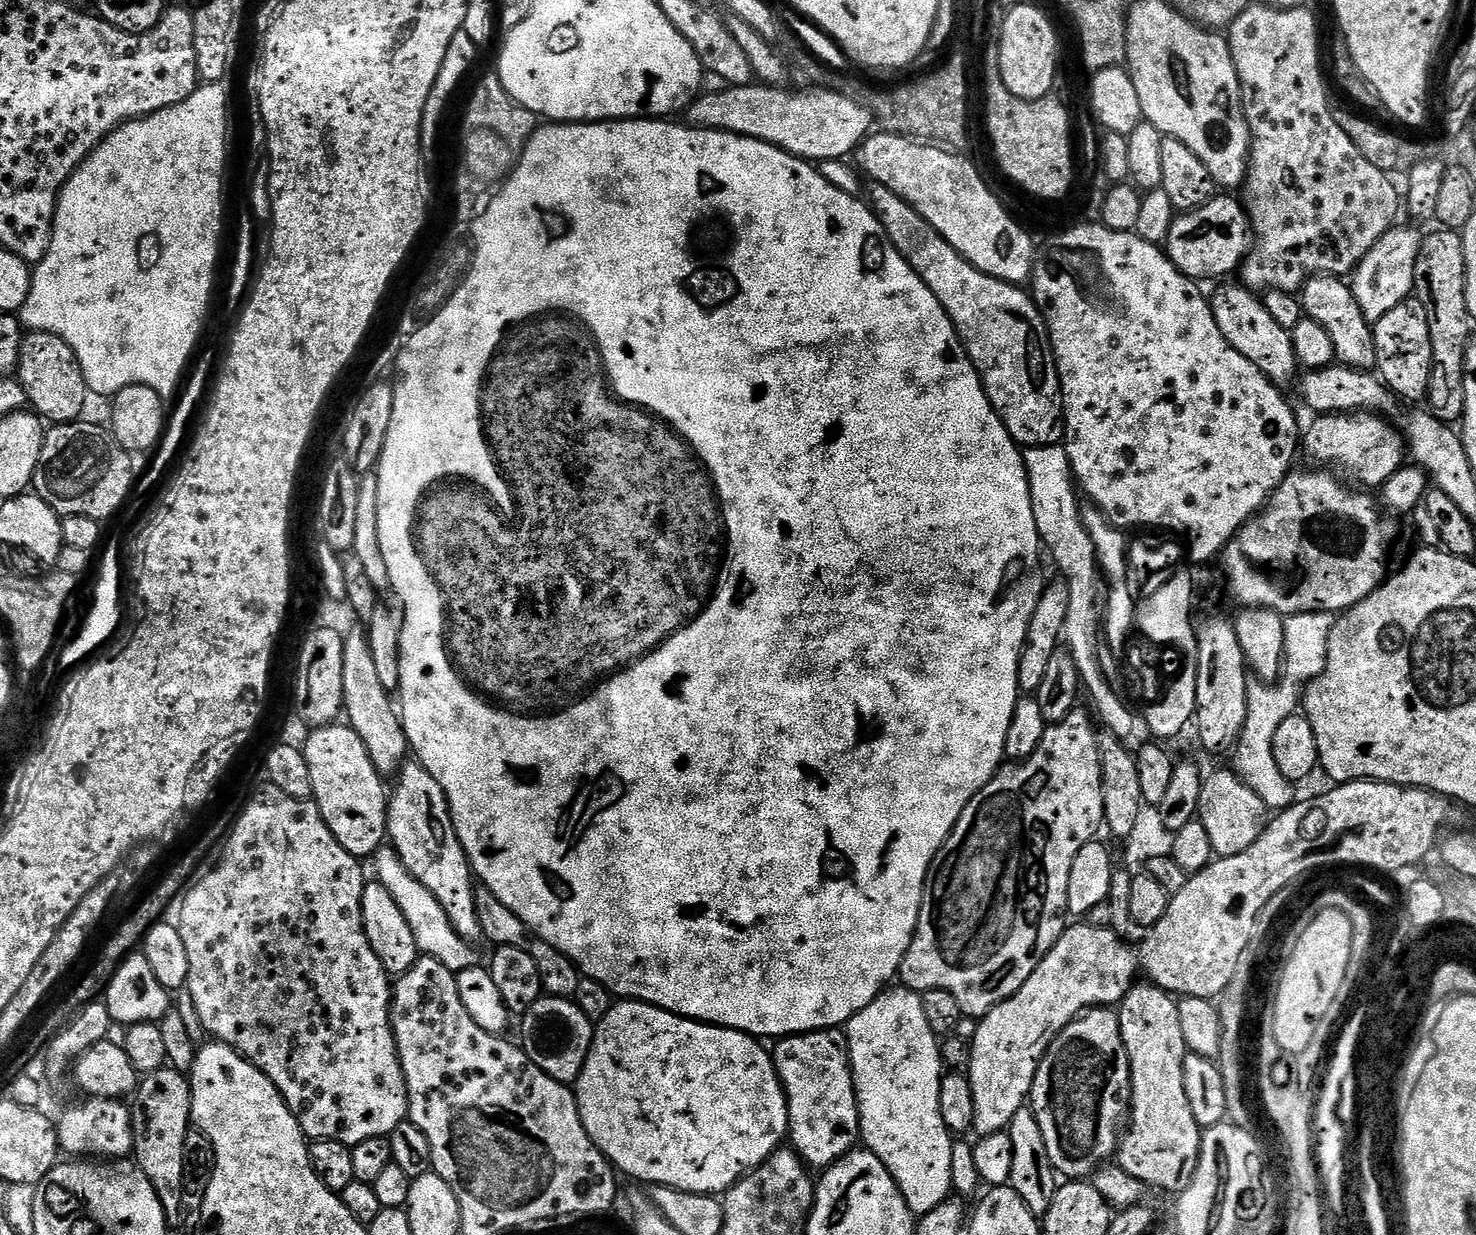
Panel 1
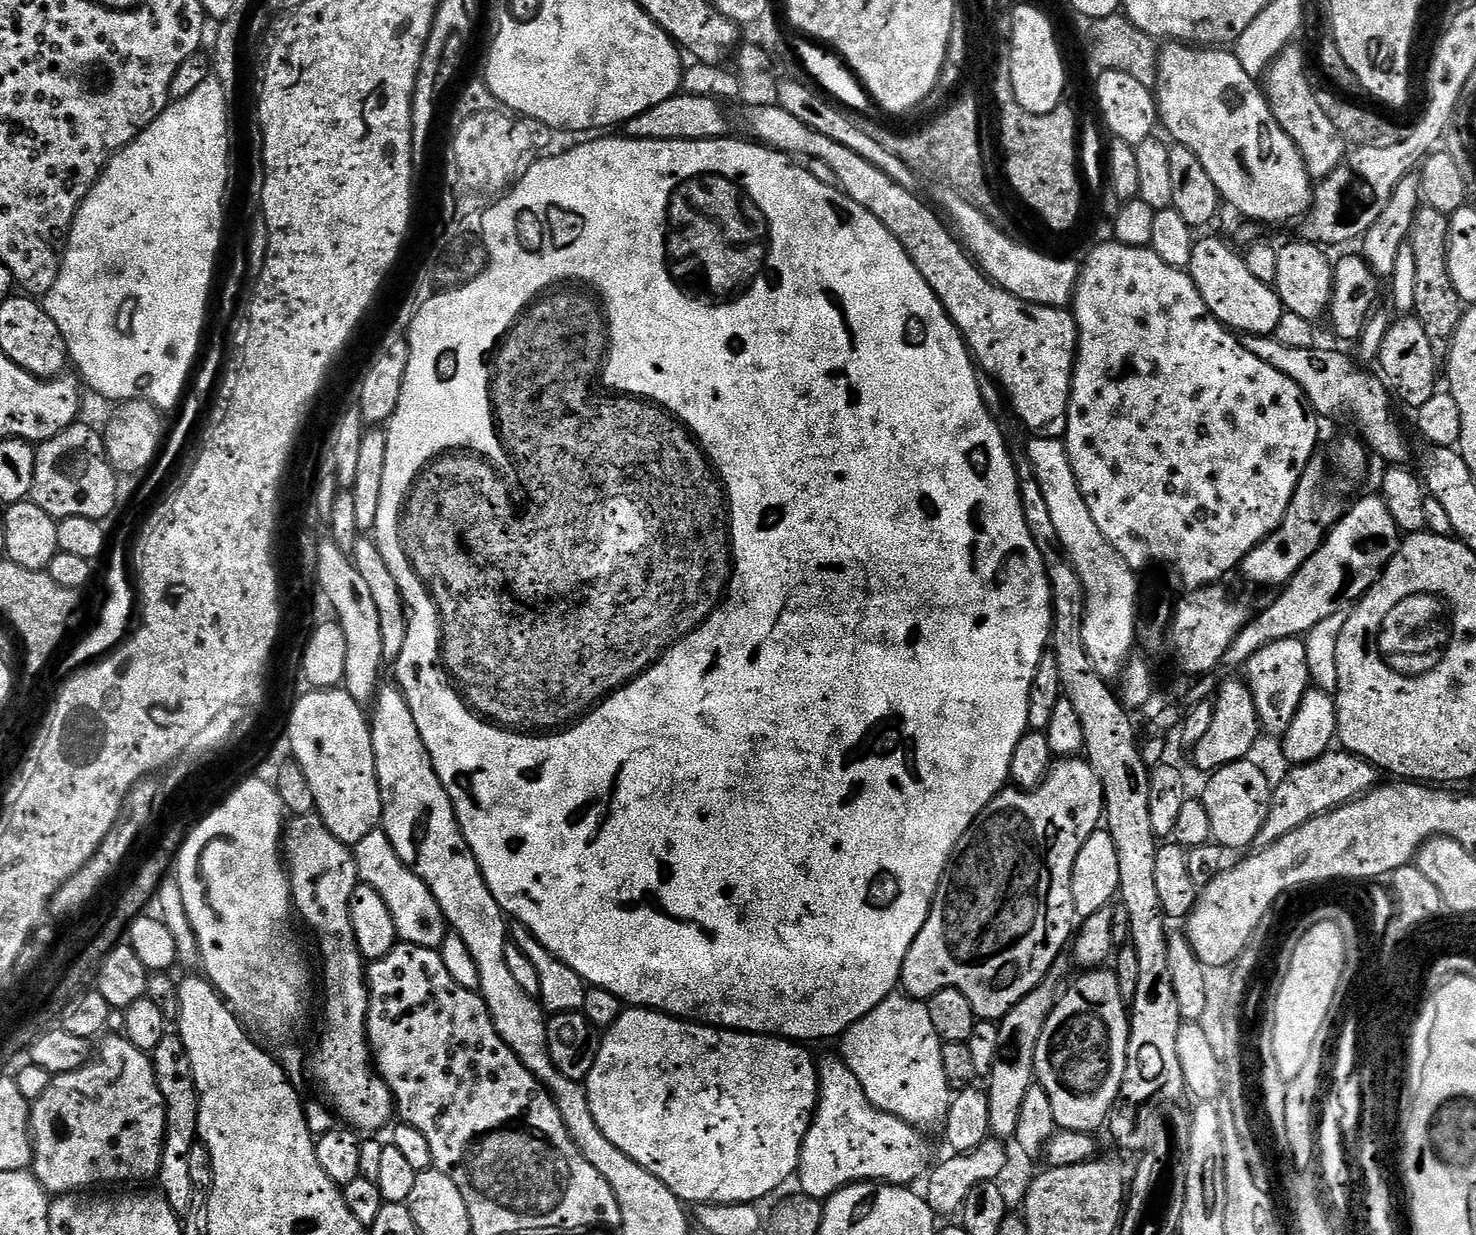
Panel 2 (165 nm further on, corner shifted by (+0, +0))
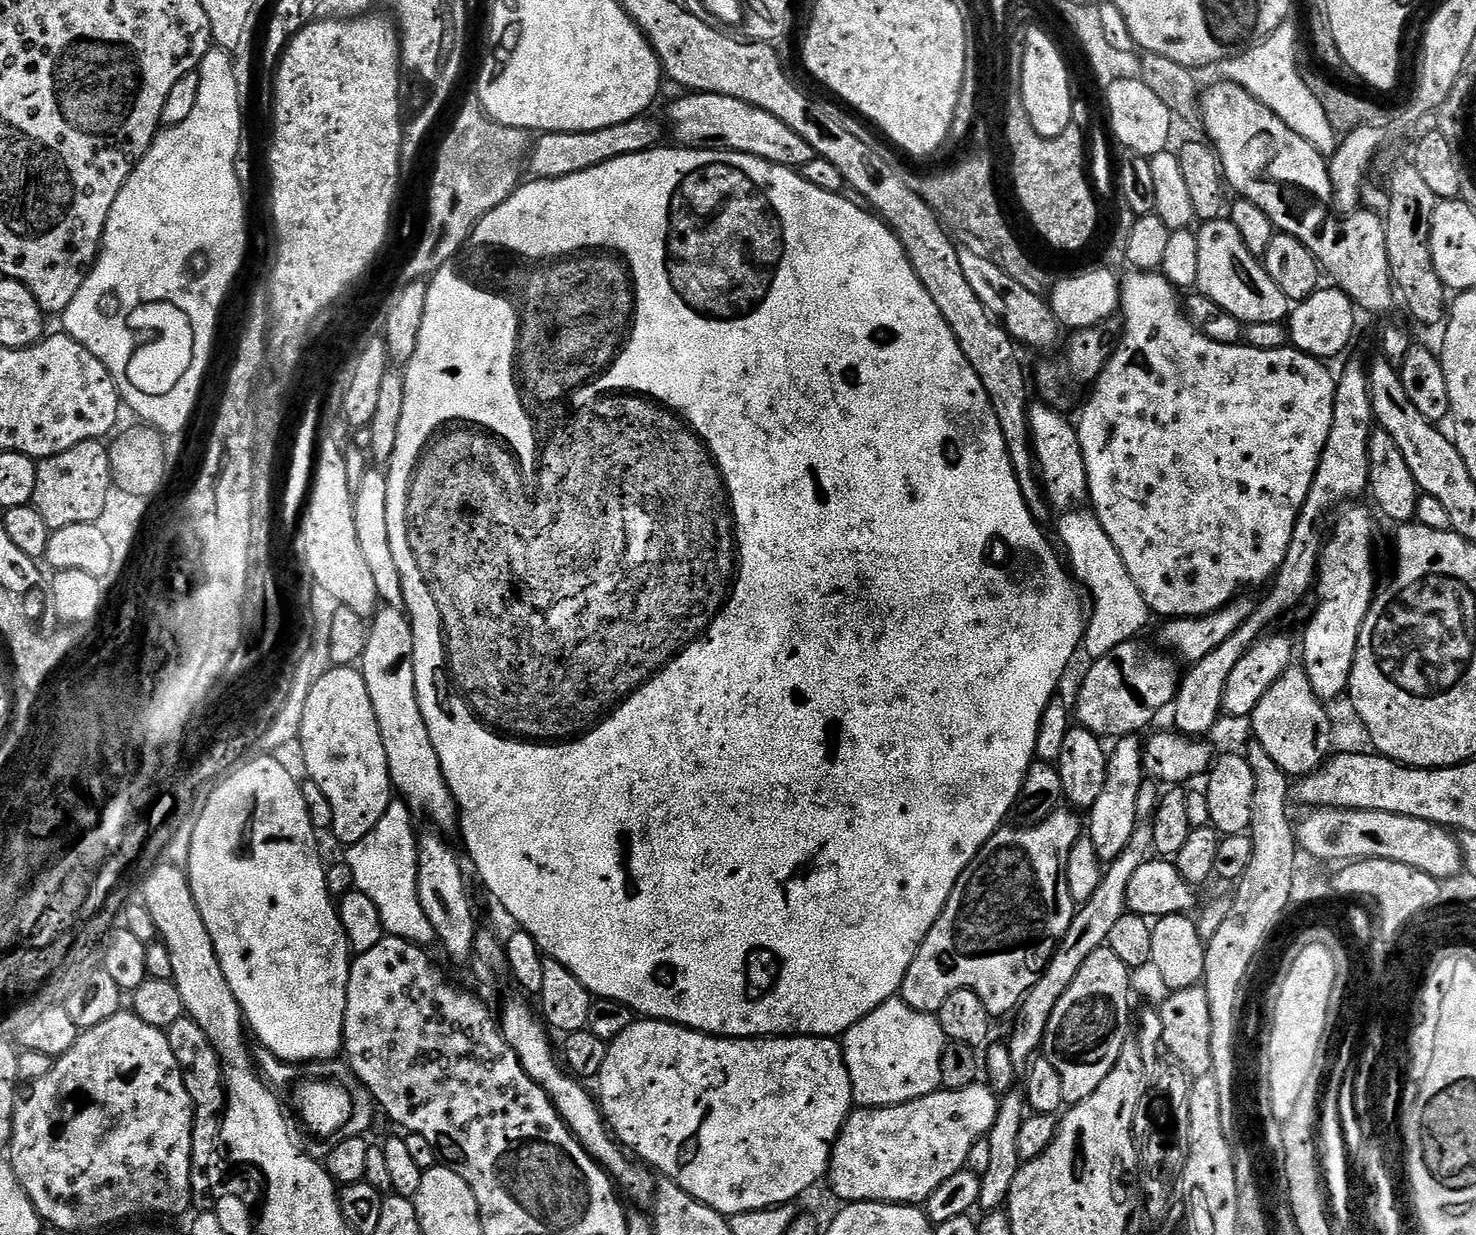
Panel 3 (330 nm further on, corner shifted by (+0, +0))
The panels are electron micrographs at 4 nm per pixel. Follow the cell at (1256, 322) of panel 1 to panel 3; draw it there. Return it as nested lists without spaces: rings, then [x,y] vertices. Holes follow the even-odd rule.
[[[1231,219],[1203,221],[1195,229],[1198,238],[1198,282],[1196,288],[1199,295],[1210,298],[1210,302],[1218,302],[1226,314],[1240,321],[1241,325],[1258,322],[1281,322],[1289,315],[1290,301],[1282,290],[1270,278],[1268,269],[1255,256],[1246,250],[1246,242],[1242,242],[1242,234]]]

